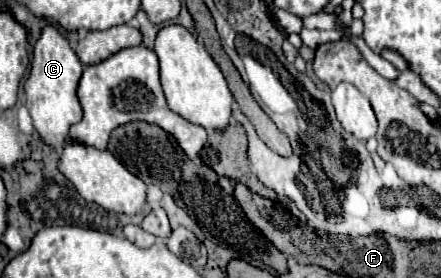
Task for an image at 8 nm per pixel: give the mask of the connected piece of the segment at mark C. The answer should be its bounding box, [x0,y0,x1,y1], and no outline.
[25,25,83,151]

